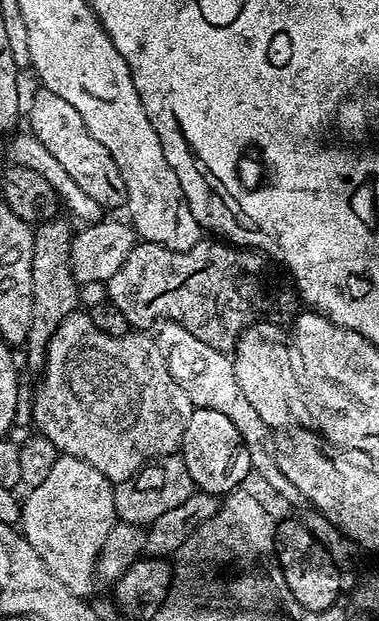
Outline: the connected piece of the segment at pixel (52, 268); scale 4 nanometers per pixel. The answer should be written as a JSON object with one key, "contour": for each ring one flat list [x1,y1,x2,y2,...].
{"contour":[[55,217,42,221,34,227,34,257,32,259,32,329,24,344,26,363,34,370,41,372,46,365,46,350,52,341,52,333,72,312,79,310,79,283,74,280,70,268,70,242,75,232,70,231,69,218]]}

